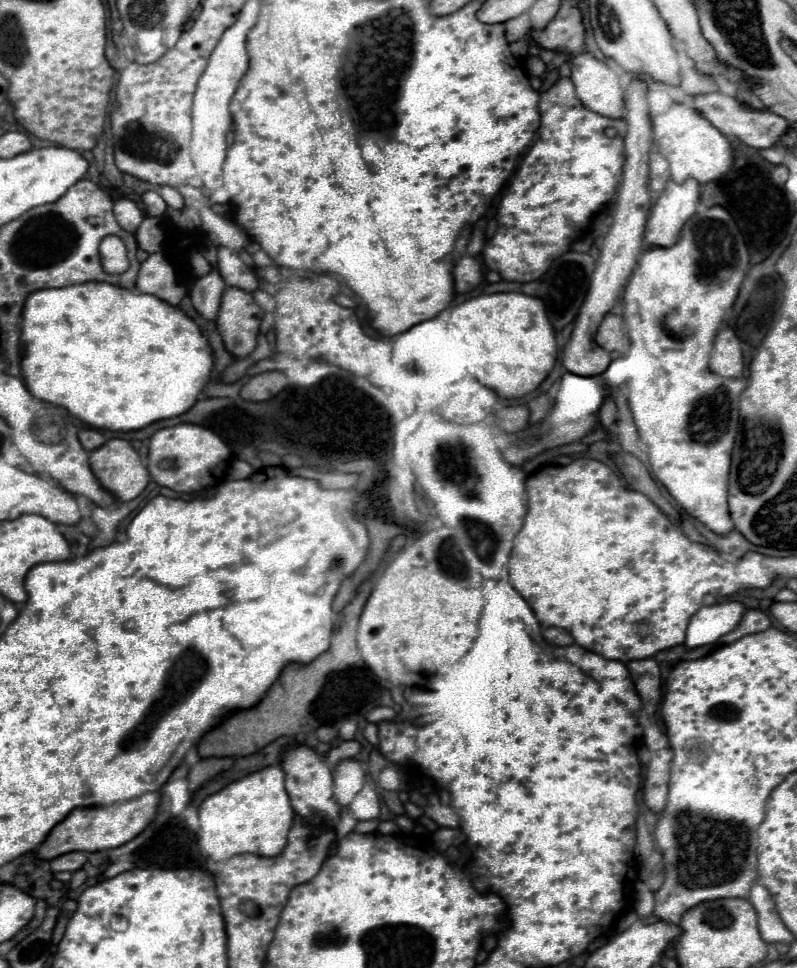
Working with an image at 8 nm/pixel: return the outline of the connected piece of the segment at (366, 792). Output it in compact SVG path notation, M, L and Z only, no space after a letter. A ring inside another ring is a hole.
M366 784L366 786L356 794L356 798L352 800L352 804L350 804L350 814L352 814L356 820L374 820L374 818L378 818L378 812L380 812L378 796L376 796L374 788L372 788L370 784Z

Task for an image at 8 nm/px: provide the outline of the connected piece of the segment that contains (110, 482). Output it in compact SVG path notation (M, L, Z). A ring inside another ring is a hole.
M112 438L90 452L90 466L100 484L120 502L134 500L150 482L148 470L128 440Z

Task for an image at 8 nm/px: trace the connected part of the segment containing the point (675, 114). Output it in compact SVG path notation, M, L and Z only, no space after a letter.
M672 104L668 112L654 118L652 128L656 152L660 152L670 162L670 178L674 182L682 184L690 178L698 184L716 182L724 178L726 172L732 168L734 156L730 140L720 130L712 128L712 124L708 124L708 120L694 112L694 108L684 104Z

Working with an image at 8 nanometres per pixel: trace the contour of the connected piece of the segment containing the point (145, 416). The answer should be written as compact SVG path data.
M106 282L32 292L22 308L20 342L20 370L30 394L66 408L85 425L108 430L140 430L156 420L184 414L206 386L212 368L206 336L180 308Z

